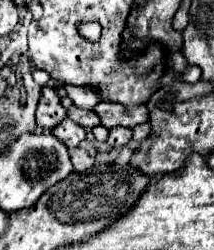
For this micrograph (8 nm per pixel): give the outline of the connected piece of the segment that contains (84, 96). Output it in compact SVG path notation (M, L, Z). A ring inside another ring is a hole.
M65 85L65 89L67 89L67 95L71 97L71 101L73 101L77 107L81 107L81 109L93 109L93 105L101 101L99 95L97 95L93 89L89 89L89 87Z

